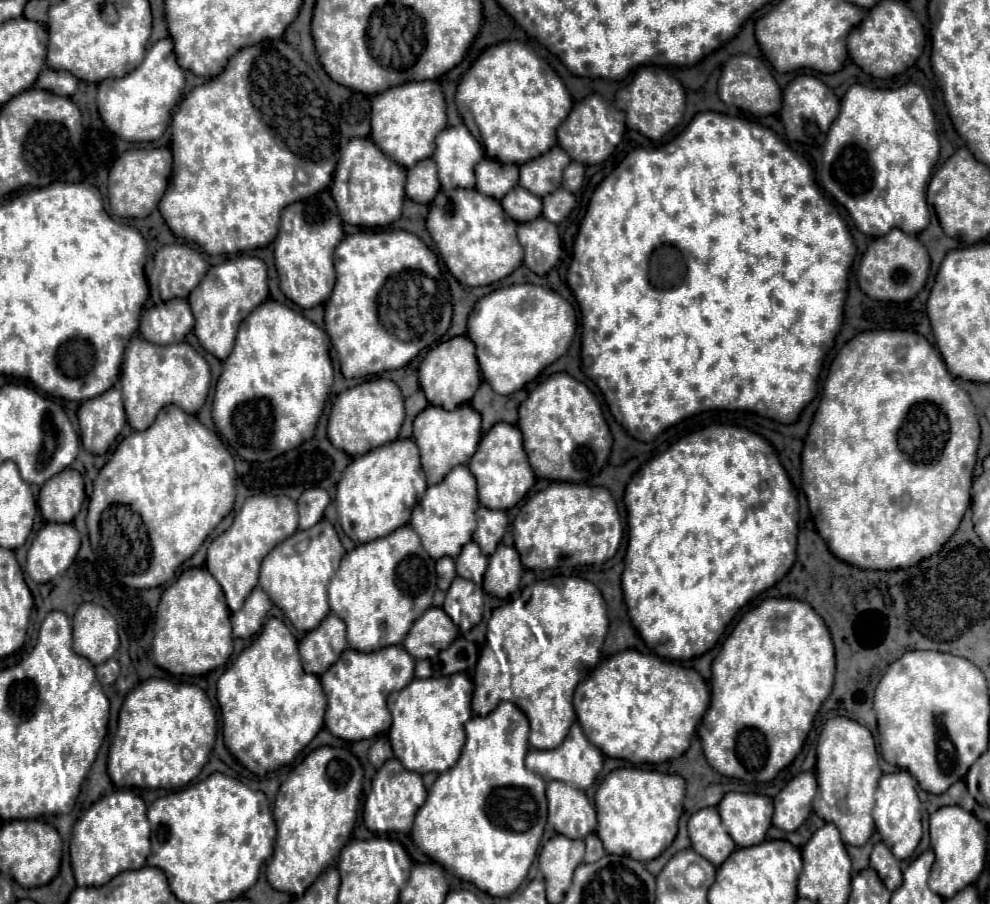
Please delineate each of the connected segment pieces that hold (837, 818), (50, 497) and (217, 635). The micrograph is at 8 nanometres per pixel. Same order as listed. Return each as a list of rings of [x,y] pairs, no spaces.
[[[846,716],[830,718],[818,738],[814,774],[818,780],[818,792],[812,802],[814,812],[826,822],[838,826],[844,844],[864,846],[872,832],[878,833],[874,811],[872,816],[872,806],[873,809],[876,808],[874,788],[878,784],[878,778],[884,776],[878,766],[878,752],[870,730]]]
[[[66,468],[42,486],[38,506],[48,522],[72,522],[80,512],[84,498],[82,476],[76,470]]]
[[[188,568],[180,574],[180,578],[168,586],[160,598],[158,610],[156,610],[156,624],[154,624],[154,662],[174,674],[174,676],[200,676],[206,674],[222,664],[232,654],[232,628],[230,628],[230,610],[226,608],[226,600],[222,596],[220,584],[210,576],[206,568]]]

